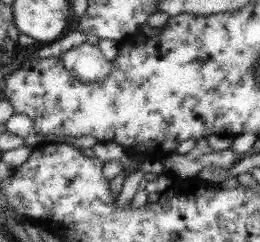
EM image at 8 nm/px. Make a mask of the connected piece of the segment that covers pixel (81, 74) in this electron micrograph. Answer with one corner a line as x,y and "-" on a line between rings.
88,42
64,52
60,60
70,76
78,82
100,82
108,78
110,72
116,68
114,62
104,60
98,46
92,46

